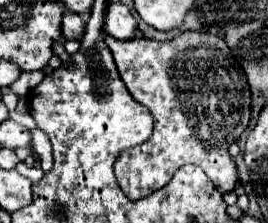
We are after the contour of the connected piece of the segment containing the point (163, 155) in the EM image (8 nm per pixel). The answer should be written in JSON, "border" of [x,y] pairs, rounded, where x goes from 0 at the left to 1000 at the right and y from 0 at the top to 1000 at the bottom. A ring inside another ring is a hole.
{"border":[[[687,143],[657,161],[649,179],[590,188],[552,170],[493,170],[493,179],[440,179],[396,161],[396,206],[410,215],[440,332],[463,359],[478,413],[500,448],[537,466],[567,529],[575,529],[575,592],[567,610],[515,655],[493,655],[478,673],[455,673],[448,700],[425,726],[425,780],[440,807],[440,834],[485,897],[522,897],[530,879],[552,879],[604,834],[619,834],[649,771],[687,735],[731,735],[746,744],[769,789],[828,852],[828,870],[866,861],[888,816],[888,771],[873,744],[873,717],[851,691],[851,655],[896,619],[896,601],[918,583],[933,538],[933,395],[918,368],[918,332],[903,296],[866,260],[858,215],[843,188],[791,152],[746,152],[746,143]]]}

